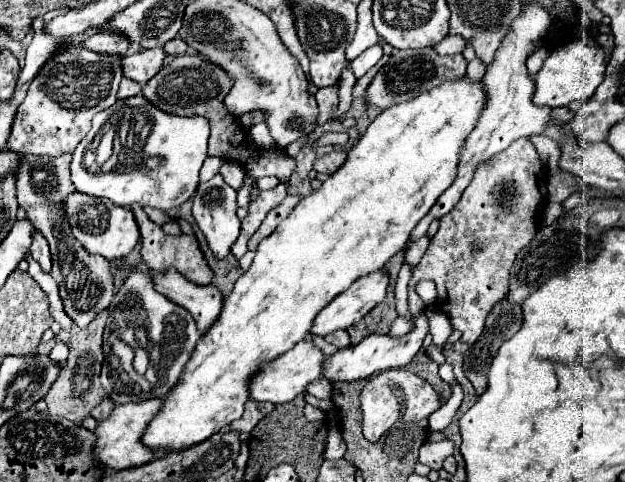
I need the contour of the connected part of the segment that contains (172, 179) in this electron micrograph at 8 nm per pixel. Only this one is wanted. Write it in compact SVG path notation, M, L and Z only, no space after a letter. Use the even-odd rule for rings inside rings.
M143 95L117 101L111 109L99 113L93 119L93 127L89 135L77 145L71 161L71 179L79 193L109 199L119 207L129 207L133 203L145 207L151 205L161 211L169 211L185 203L199 185L199 169L207 159L207 141L209 141L209 121L205 117L177 117L169 115L157 107L153 107ZM121 107L141 107L149 119L153 119L153 131L149 131L149 139L145 141L129 141L125 147L125 161L117 163L117 167L103 171L97 165L97 157L91 151L91 143L95 135L101 131L101 123L113 115L113 111Z

